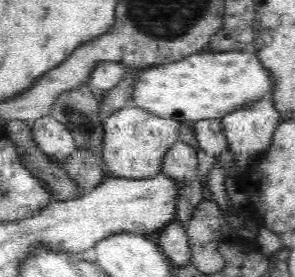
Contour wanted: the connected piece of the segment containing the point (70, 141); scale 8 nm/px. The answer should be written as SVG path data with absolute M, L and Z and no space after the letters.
M47 116L34 120L31 127L34 141L41 152L55 157L58 162L76 151L73 135L62 122Z

